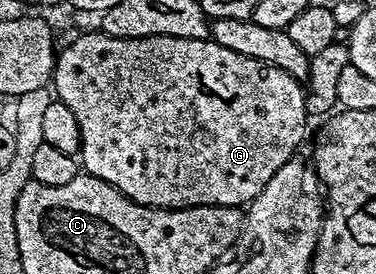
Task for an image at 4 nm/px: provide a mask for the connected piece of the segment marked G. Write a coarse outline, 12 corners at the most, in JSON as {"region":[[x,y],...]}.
{"region":[[75,36],[52,89],[137,205],[245,206],[295,160],[289,68]]}

